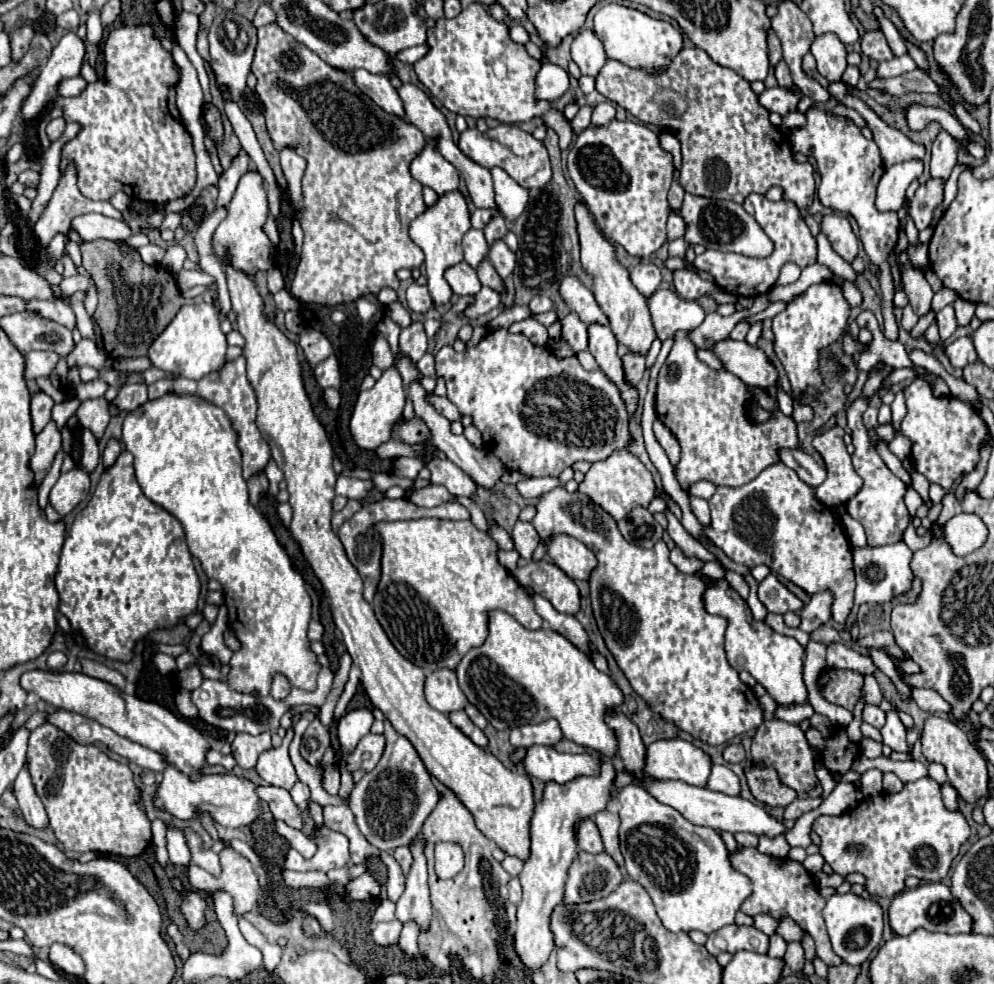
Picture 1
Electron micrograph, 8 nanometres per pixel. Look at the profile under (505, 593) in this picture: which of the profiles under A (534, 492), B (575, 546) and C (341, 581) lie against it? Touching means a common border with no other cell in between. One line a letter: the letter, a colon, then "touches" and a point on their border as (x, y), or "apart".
A: apart
B: apart
C: touches (392, 643)

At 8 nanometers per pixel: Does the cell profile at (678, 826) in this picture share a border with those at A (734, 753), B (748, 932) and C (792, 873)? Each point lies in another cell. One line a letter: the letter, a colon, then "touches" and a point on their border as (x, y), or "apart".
A: apart
B: touches (720, 927)
C: touches (741, 873)

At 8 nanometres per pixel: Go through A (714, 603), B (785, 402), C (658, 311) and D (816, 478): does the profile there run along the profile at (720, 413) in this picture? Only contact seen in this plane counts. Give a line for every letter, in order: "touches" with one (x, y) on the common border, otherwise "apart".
A: apart
B: touches (779, 408)
C: touches (680, 330)
D: touches (785, 448)

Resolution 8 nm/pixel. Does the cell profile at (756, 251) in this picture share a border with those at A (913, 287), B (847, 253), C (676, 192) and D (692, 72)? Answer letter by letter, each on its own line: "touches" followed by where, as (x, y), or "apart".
A: apart
B: apart
C: touches (681, 202)
D: touches (714, 197)

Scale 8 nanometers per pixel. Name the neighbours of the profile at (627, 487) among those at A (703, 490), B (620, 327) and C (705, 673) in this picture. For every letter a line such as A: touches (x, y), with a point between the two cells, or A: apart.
A: apart
B: apart
C: touches (597, 504)

